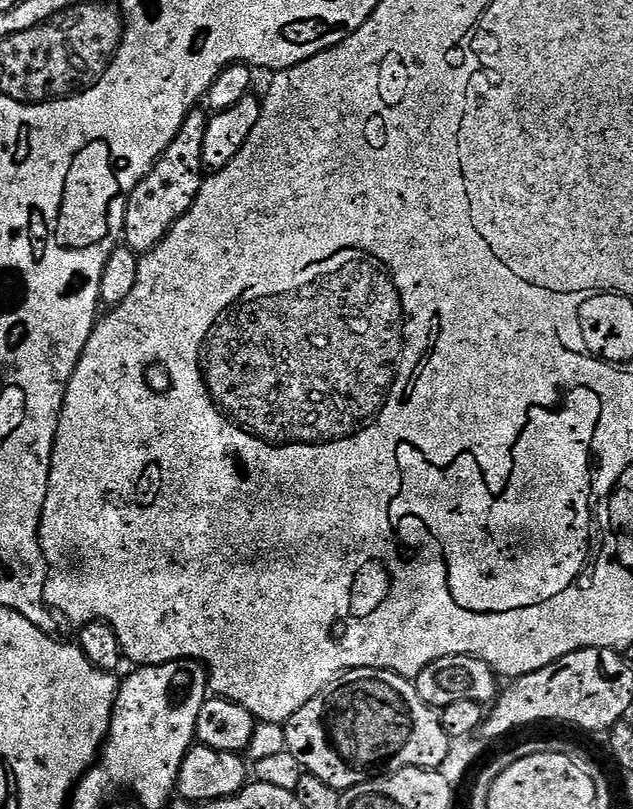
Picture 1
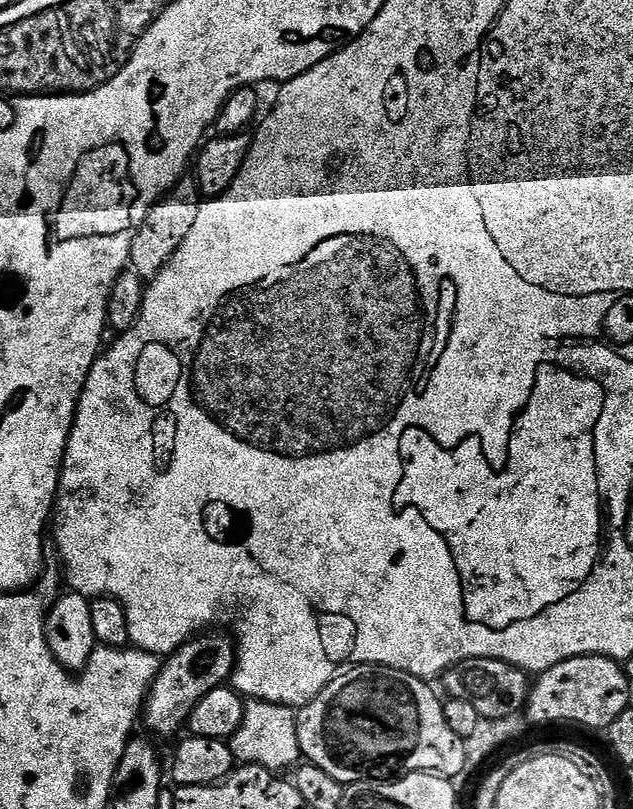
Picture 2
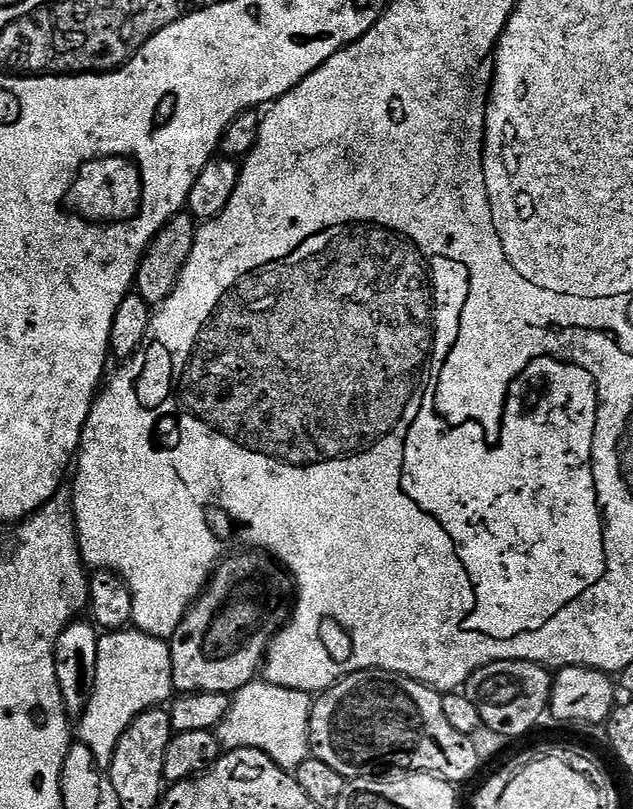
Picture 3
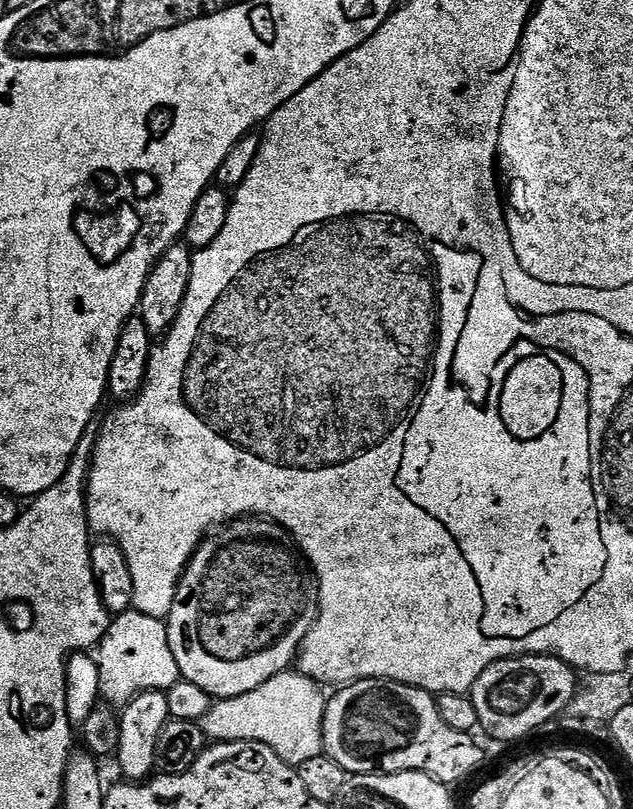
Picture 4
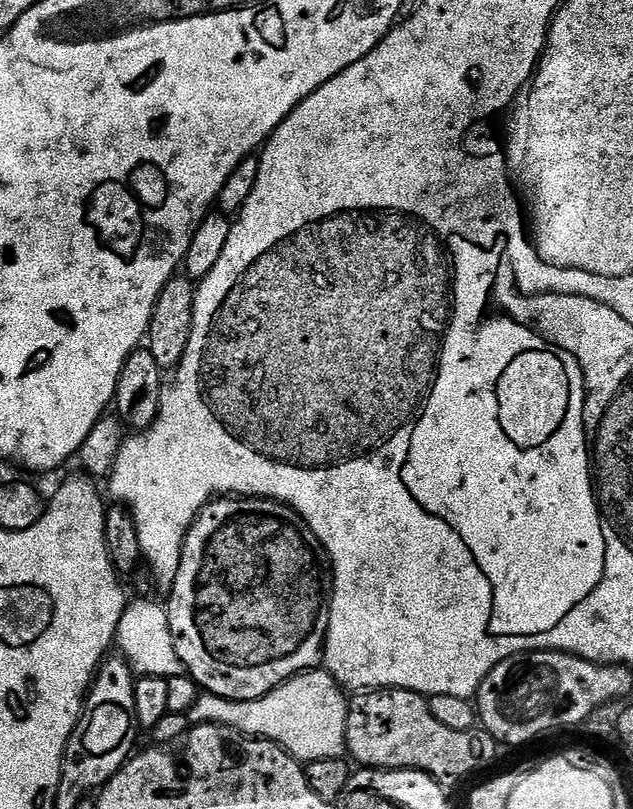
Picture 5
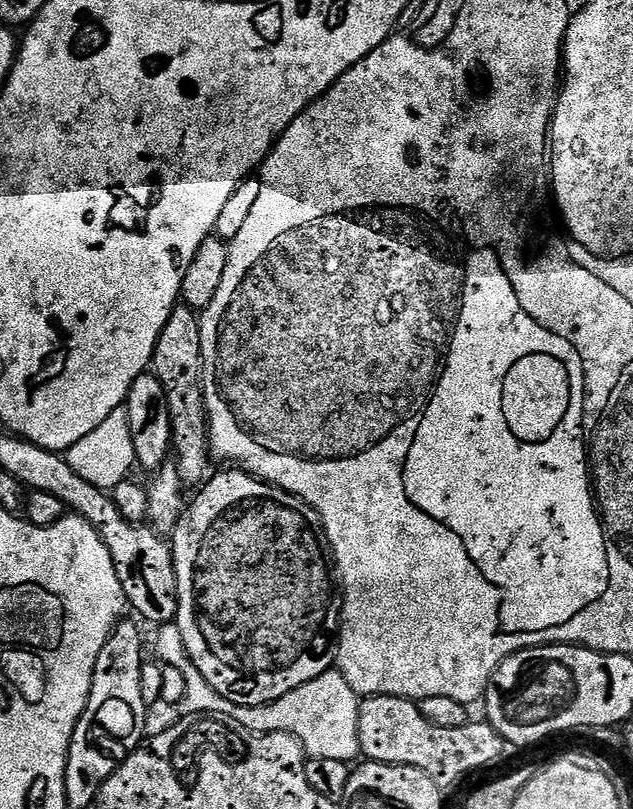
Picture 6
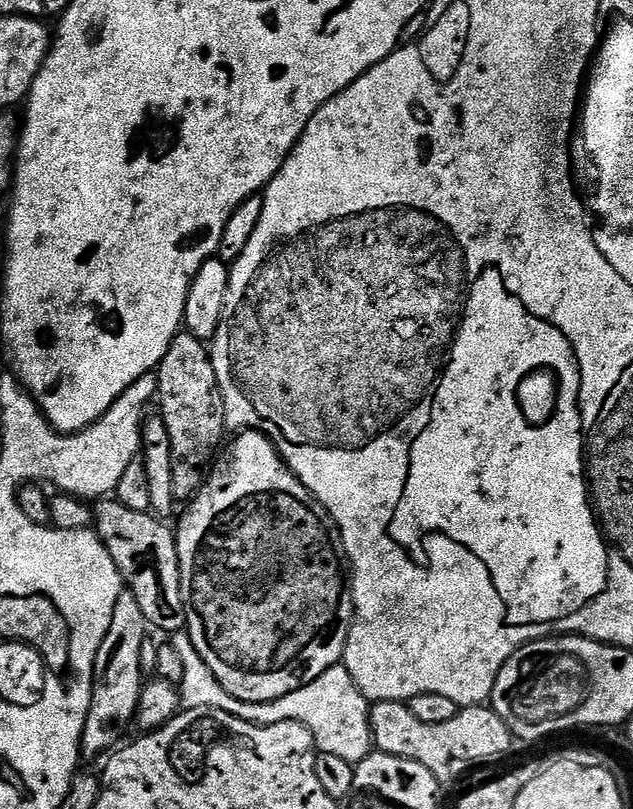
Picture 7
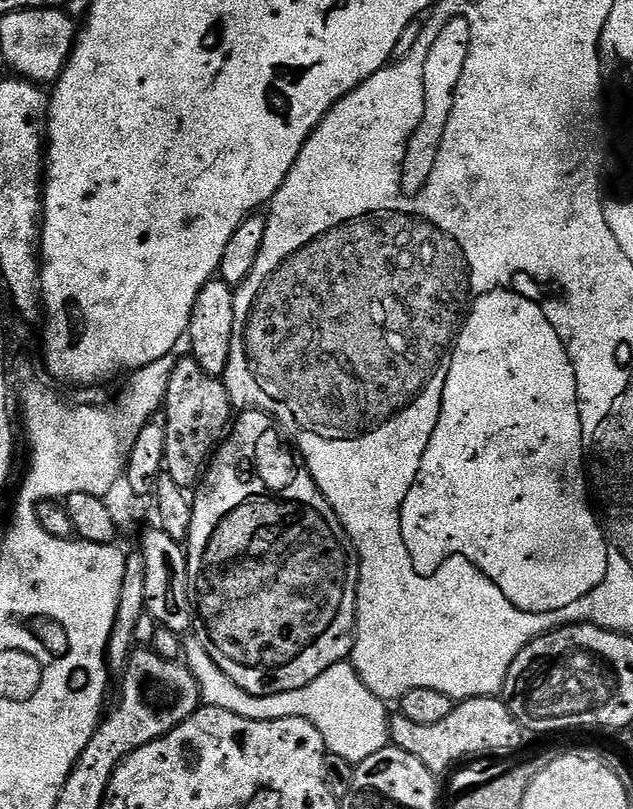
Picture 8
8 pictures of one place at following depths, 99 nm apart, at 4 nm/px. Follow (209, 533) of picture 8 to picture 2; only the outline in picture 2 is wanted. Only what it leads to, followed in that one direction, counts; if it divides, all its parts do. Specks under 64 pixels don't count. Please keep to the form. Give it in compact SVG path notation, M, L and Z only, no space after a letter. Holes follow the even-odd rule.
M201 634L189 640L161 663L160 672L148 691L148 699L142 709L143 727L145 724L153 732L153 737L172 736L179 728L183 729L194 706L198 706L198 702L202 702L202 698L210 694L210 690L229 683L232 670L236 667L233 637L208 635L212 634Z

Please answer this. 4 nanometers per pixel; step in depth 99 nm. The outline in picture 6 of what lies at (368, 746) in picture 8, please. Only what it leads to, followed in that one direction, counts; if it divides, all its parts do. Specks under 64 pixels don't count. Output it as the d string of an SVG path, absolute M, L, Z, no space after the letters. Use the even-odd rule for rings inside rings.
M165 623L156 636L156 652L167 667L177 668L186 678L188 687L187 703L193 704L193 709L201 713L226 714L227 719L242 722L245 730L259 734L261 732L288 732L304 747L305 753L311 758L335 758L338 762L355 761L355 756L361 755L360 739L358 738L358 710L361 697L346 682L346 678L339 670L324 672L318 678L298 686L298 690L290 690L282 698L272 704L262 706L238 706L222 698L198 674L198 666L186 654L186 642L182 642L182 630L178 630L176 623Z

